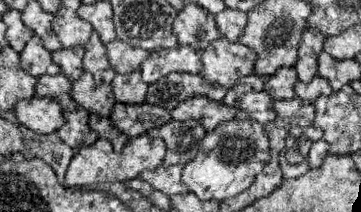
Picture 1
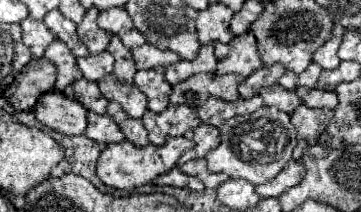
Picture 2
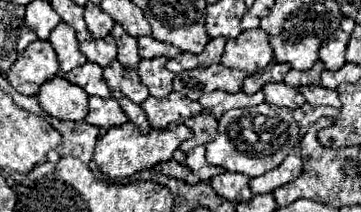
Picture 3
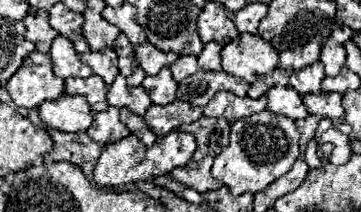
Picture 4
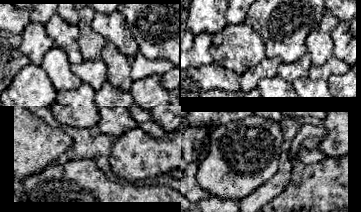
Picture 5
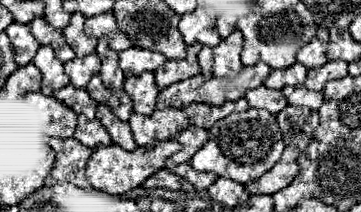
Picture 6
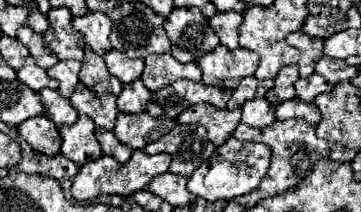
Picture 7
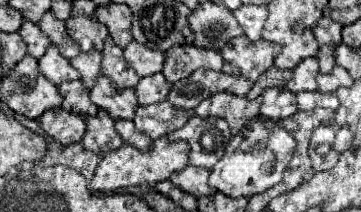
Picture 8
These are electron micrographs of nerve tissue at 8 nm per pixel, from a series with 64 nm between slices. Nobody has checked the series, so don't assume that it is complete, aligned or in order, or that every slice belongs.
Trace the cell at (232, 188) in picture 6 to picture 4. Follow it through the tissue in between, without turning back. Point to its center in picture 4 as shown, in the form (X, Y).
(233, 208)

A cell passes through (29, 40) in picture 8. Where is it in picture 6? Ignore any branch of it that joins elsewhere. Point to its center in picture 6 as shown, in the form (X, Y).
(25, 46)

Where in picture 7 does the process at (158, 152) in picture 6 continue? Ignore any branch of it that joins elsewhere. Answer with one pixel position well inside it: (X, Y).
(104, 176)

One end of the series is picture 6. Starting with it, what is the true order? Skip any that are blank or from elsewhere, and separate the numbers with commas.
6, 2, 3, 5, 4, 1, 8, 7

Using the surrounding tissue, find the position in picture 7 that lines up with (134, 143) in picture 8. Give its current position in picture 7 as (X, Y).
(114, 153)

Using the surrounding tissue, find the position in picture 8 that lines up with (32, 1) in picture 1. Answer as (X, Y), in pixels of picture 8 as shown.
(49, 9)

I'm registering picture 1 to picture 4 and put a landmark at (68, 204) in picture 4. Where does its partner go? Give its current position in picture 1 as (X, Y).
(39, 203)

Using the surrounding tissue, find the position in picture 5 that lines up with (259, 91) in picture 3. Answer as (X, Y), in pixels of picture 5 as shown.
(255, 88)

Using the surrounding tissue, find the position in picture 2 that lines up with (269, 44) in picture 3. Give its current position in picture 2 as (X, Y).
(261, 48)

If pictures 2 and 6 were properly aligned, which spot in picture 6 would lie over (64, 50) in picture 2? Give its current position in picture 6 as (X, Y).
(50, 56)

